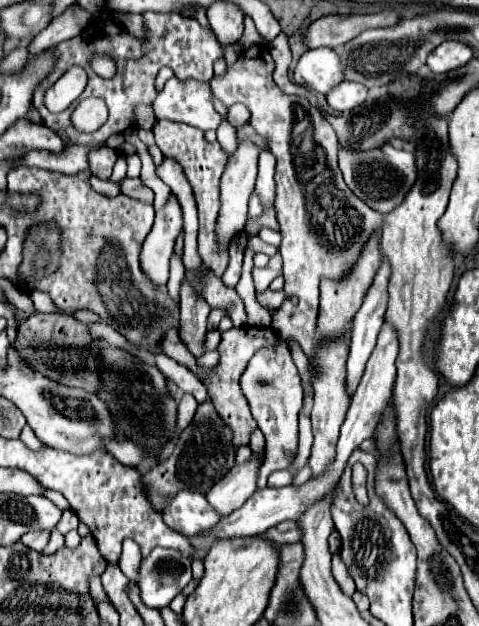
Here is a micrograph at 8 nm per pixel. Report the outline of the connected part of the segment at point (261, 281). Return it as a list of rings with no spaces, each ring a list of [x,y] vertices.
[[[253,267],[252,278],[254,286],[257,293],[262,293],[265,289],[269,288],[271,282],[279,275],[279,273],[270,269],[269,267],[264,267],[264,272],[259,271],[258,268]]]

